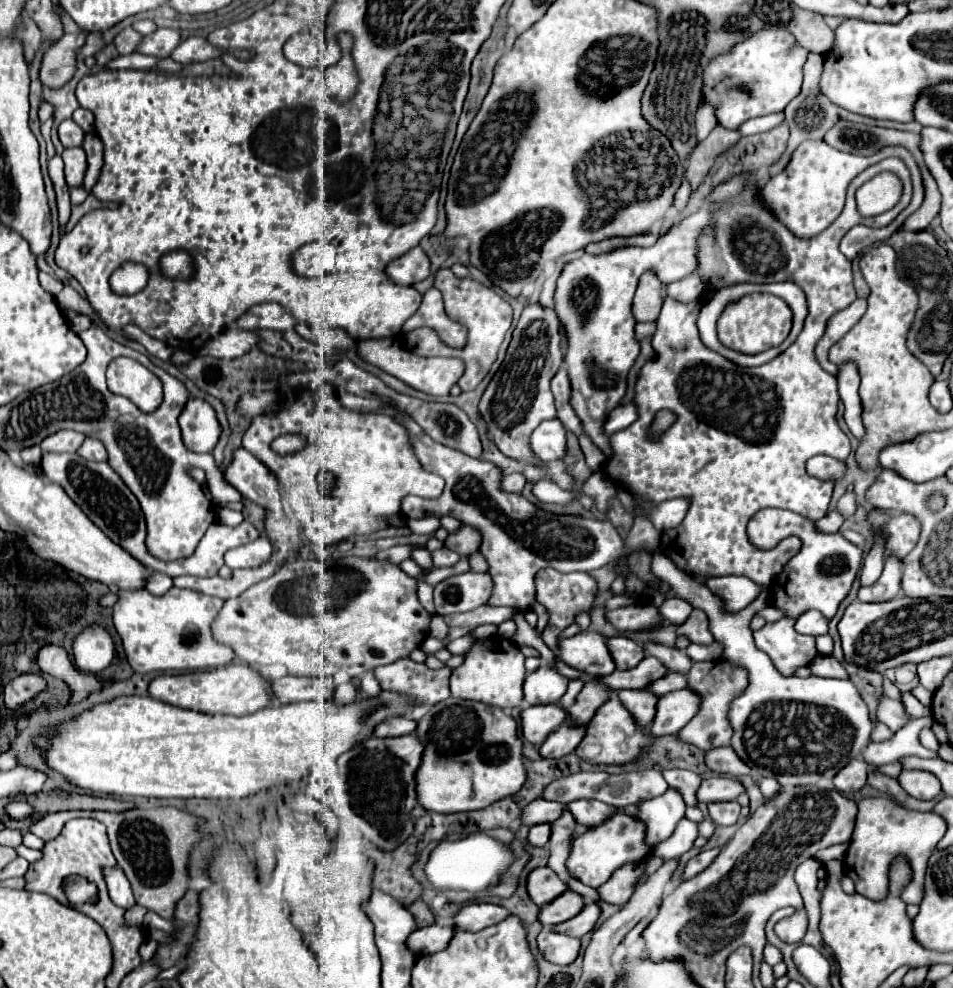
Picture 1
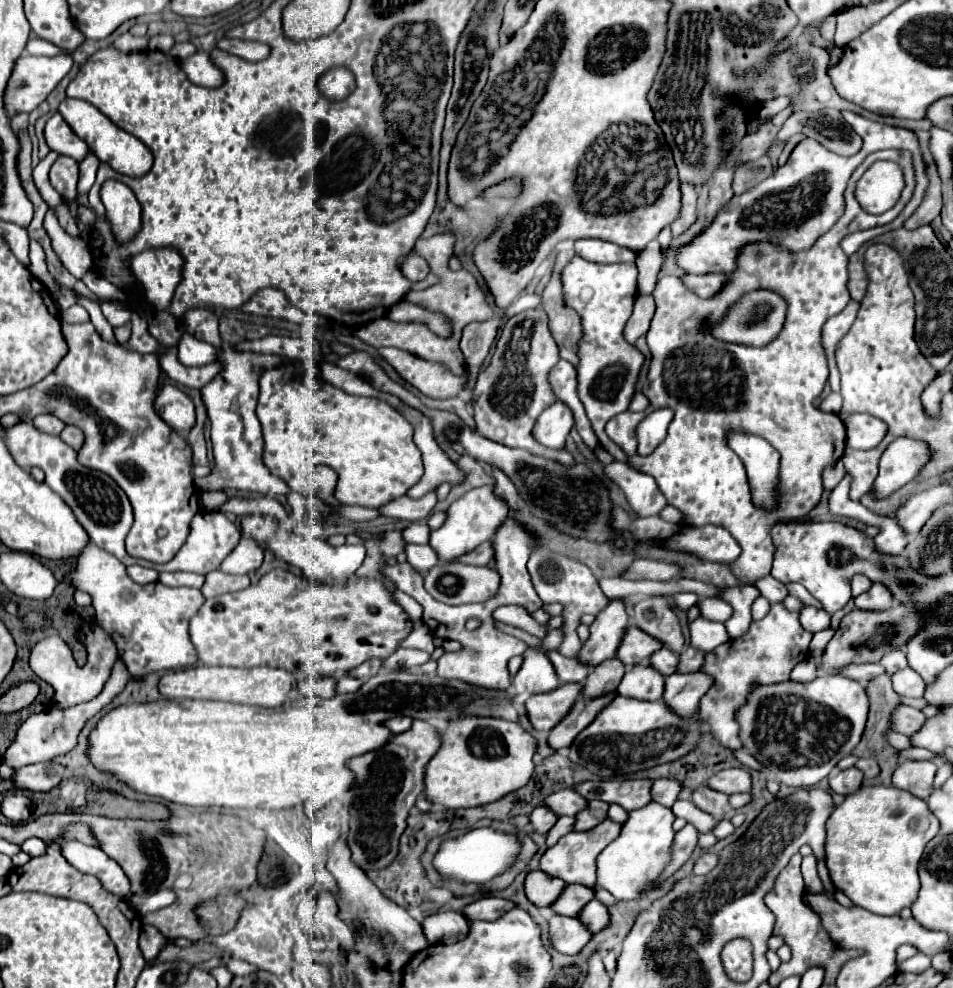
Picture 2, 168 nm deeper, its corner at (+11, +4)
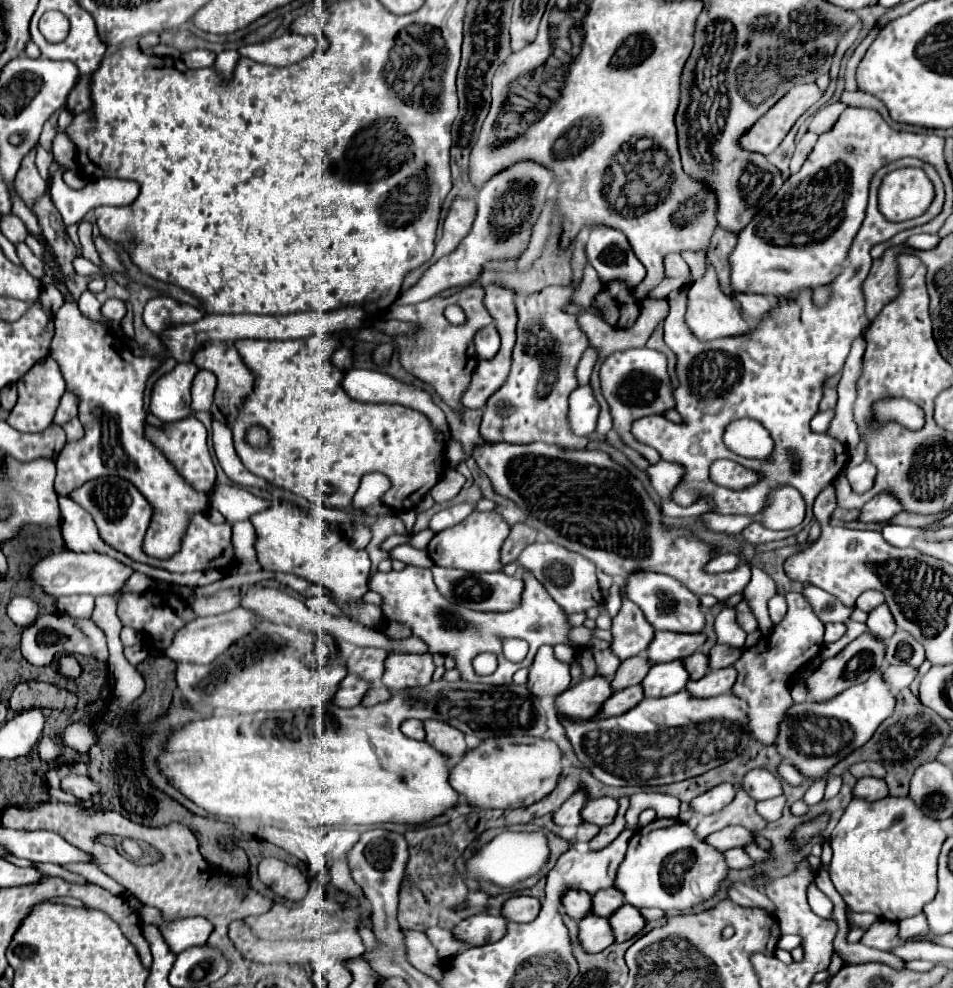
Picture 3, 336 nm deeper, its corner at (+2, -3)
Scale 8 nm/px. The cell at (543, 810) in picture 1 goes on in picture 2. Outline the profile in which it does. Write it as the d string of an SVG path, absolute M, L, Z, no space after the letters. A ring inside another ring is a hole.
M570 788L550 794L542 804L548 806L556 816L576 816L582 808L586 808L586 800Z

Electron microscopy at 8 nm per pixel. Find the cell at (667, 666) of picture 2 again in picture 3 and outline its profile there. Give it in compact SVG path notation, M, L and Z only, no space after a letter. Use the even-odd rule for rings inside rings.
M693 653L691 657L685 659L685 667L687 667L691 679L697 681L697 679L701 679L707 673L707 669L709 669L709 657L705 653Z

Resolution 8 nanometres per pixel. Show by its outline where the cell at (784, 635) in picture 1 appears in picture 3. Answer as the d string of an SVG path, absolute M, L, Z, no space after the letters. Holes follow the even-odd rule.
M787 593L787 605L789 611L785 619L775 625L773 633L765 635L765 641L761 639L755 647L745 649L741 659L733 665L739 673L733 693L741 697L747 703L747 715L749 715L749 731L755 739L769 745L777 739L777 729L781 721L785 719L785 713L793 705L793 699L789 695L789 683L793 675L805 667L811 657L815 657L823 647L823 621L815 615L811 603L801 593Z

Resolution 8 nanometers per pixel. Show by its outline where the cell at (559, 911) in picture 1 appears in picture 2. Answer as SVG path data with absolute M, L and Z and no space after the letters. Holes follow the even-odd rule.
M566 884L564 894L552 902L550 910L560 916L576 916L590 900L594 898L594 890L580 884Z

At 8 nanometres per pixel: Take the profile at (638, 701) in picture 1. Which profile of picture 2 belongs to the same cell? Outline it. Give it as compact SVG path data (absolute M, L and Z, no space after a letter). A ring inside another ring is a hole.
M634 666L624 674L616 692L620 696L640 698L646 702L660 700L664 692L664 676L650 666Z

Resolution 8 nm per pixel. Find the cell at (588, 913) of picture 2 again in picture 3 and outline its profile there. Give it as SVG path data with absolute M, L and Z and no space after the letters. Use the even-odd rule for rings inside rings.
M623 905L621 909L617 909L617 913L609 917L609 923L615 931L615 941L621 943L635 937L645 927L645 917L639 913L637 907Z

